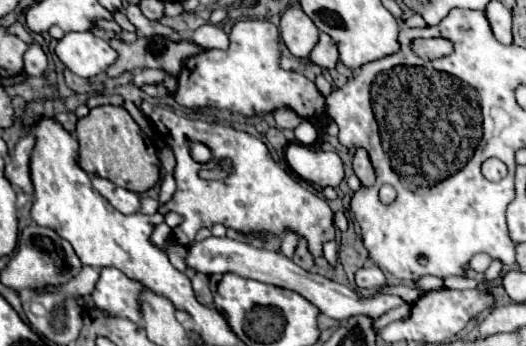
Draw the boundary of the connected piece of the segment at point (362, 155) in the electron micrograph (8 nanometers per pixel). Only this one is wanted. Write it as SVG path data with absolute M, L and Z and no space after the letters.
M359 148L359 150L355 152L353 170L355 170L355 174L359 176L359 180L361 180L363 186L375 184L375 170L373 170L373 166L371 166L371 160L369 160L365 148Z

